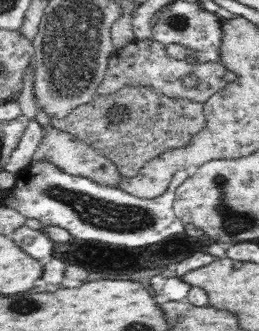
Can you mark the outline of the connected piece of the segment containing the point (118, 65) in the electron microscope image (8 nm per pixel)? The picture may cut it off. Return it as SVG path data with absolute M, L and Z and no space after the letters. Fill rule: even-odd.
M151 37L144 40L135 39L129 45L118 48L109 60L107 71L96 93L101 96L108 96L127 86L147 86L153 88L157 94L163 94L167 98L204 104L212 95L224 89L229 83L224 78L226 67L222 63L211 62L197 66L191 65L185 60L175 60L167 57L163 46L164 44L160 44ZM191 75L201 79L202 84L193 87L185 85L187 77L191 79Z

